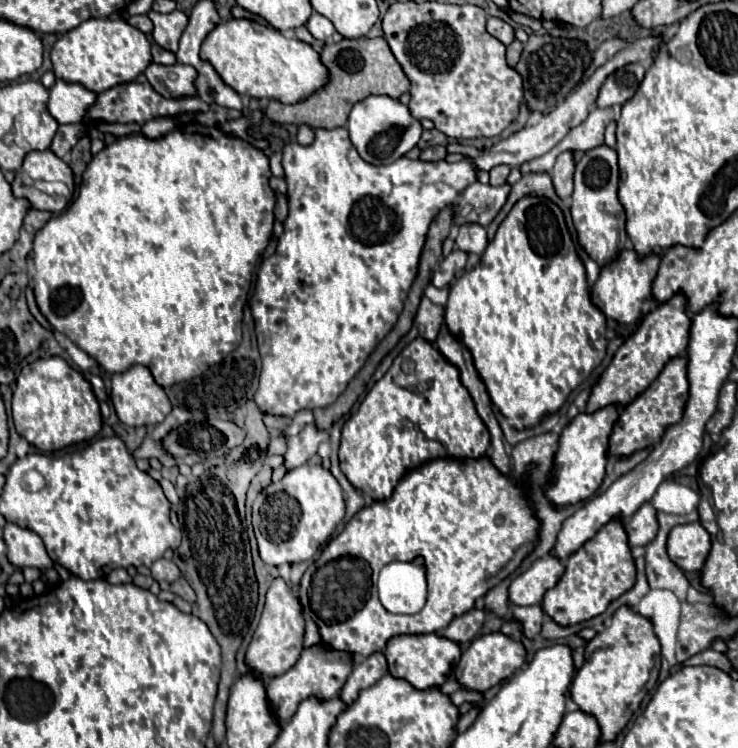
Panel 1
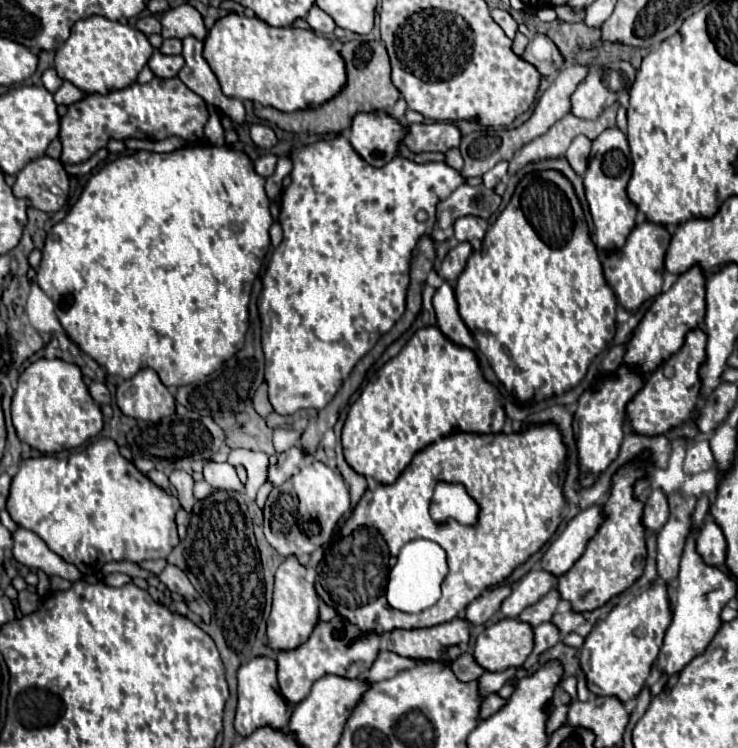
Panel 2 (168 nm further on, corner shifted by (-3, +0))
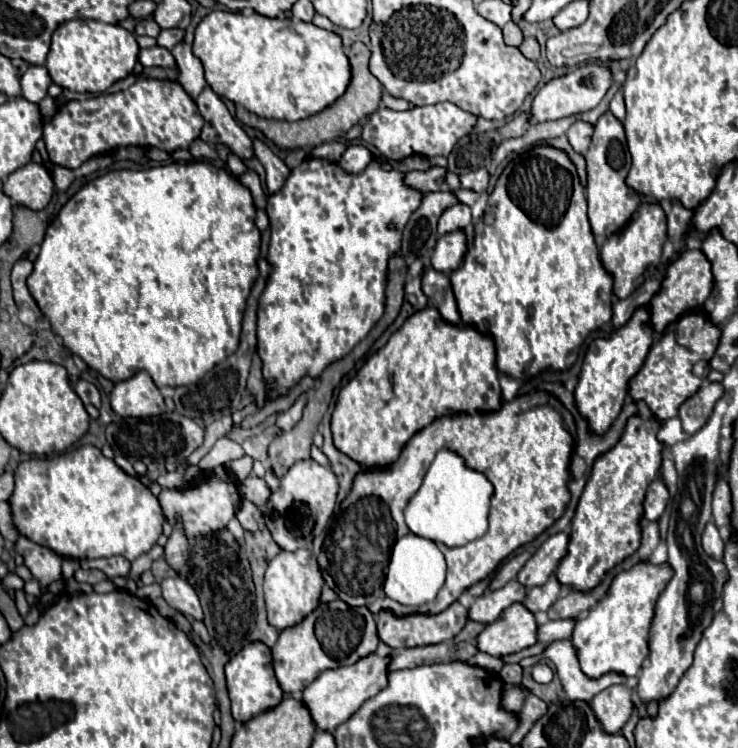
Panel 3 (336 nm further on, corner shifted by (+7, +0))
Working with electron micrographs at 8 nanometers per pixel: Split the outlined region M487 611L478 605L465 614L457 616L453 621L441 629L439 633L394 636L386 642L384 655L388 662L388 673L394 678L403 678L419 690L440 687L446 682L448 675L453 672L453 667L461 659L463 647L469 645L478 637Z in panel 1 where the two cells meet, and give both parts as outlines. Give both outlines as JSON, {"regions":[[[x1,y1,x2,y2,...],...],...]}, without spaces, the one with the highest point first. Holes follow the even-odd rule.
{"regions":[[[478,605,472,610,465,612,465,614,454,618,454,620,451,621,446,628,441,629,438,634,449,638,449,640,458,642,458,644,465,647,478,637,483,626,483,621,486,618,486,613,487,611,484,610,484,607]],[[438,633,394,636,386,642,384,655,388,662,388,673,394,678,403,678,419,690,440,687,446,682,453,667,461,659,463,646]]]}

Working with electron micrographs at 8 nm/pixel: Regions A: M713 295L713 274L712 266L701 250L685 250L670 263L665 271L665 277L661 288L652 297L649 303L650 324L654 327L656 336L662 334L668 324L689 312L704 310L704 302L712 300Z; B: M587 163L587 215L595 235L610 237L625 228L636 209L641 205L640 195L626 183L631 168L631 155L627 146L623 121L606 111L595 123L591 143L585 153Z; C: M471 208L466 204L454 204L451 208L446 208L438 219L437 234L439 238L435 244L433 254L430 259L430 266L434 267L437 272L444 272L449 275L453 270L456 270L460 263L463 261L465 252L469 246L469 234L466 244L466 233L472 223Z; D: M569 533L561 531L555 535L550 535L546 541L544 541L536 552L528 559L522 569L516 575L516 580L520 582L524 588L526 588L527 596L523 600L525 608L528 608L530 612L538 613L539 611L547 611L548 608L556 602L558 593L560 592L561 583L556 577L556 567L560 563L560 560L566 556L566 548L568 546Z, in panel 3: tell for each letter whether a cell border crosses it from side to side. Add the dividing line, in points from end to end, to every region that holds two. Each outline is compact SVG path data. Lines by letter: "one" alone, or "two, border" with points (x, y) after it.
A: one
B: one
C: two, border (466, 230), (464, 228), (456, 229), (439, 237)
D: two, border (554, 573), (543, 583), (531, 587), (527, 591)

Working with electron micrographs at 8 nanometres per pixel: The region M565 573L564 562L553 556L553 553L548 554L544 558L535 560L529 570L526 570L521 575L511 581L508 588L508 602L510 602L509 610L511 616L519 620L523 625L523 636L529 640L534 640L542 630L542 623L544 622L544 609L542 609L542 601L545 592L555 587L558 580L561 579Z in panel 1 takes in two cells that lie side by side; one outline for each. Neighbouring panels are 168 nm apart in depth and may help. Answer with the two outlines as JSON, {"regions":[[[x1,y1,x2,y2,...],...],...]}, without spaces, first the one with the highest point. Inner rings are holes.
{"regions":[[[548,554,535,560,529,570,511,581,508,588,508,602,516,607,542,605,545,592,555,587,565,573,564,562]],[[513,604,509,605,511,616,519,620,523,625,523,636,529,640,534,640,542,630,544,622,544,609,542,605,535,604,530,607,516,607]]]}

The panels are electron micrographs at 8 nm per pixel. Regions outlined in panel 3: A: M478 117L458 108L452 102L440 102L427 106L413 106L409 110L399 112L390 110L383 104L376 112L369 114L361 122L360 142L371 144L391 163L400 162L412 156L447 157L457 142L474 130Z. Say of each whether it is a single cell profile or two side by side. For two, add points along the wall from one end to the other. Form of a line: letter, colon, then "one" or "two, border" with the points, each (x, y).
A: one

